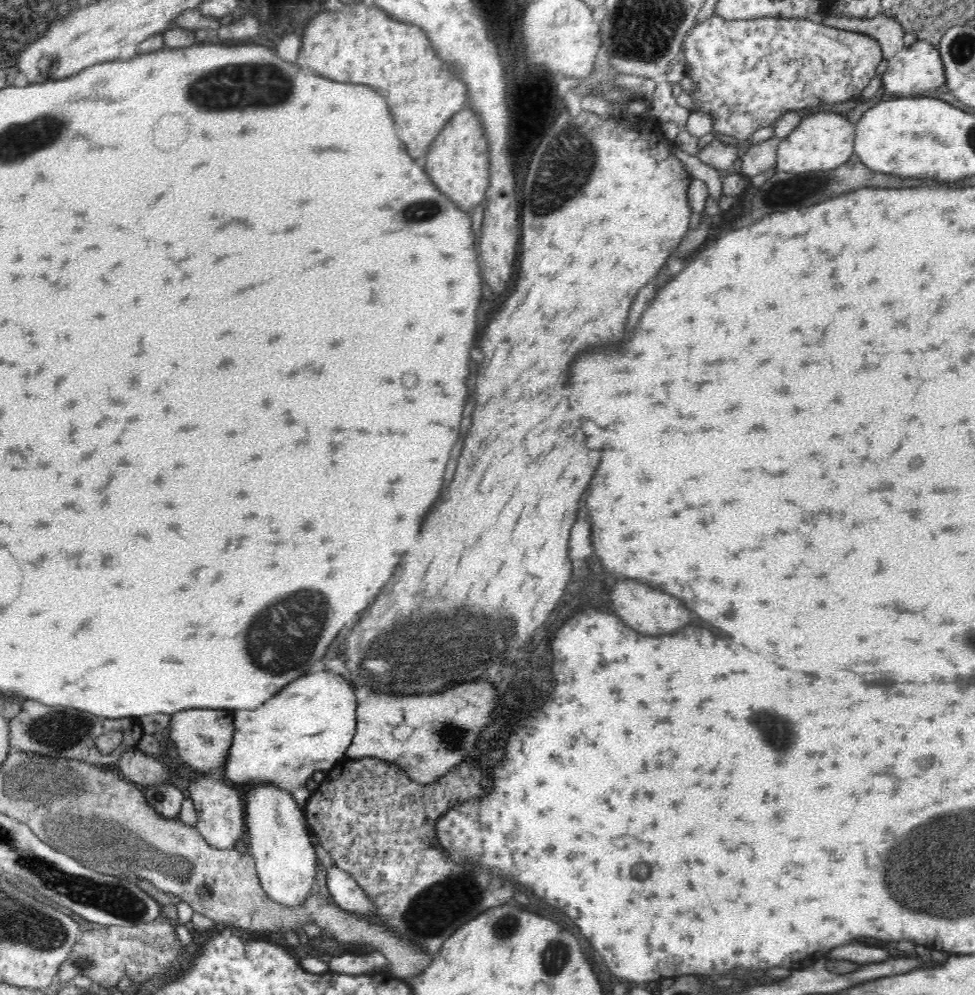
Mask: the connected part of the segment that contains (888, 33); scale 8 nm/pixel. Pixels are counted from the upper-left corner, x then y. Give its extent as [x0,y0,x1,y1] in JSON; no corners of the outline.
[819,12,905,61]

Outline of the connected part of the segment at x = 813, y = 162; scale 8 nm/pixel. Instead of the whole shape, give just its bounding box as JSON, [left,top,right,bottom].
[776,112,855,172]

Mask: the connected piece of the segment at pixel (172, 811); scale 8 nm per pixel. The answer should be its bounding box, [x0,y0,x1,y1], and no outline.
[143,782,187,818]

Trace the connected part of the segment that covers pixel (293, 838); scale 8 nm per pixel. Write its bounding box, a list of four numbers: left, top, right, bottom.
[246,783,318,906]

